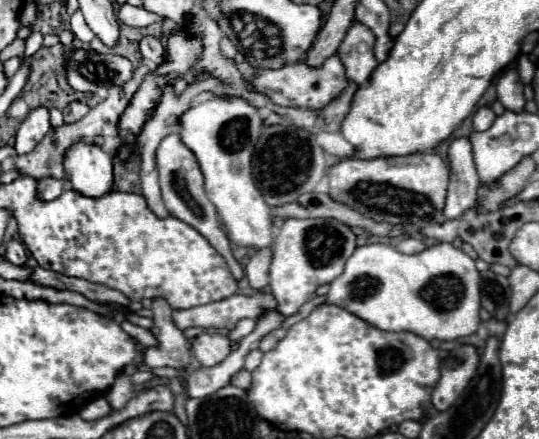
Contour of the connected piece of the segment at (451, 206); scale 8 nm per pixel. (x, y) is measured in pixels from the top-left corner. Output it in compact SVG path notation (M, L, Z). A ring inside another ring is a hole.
M468 139L452 141L452 145L448 147L448 163L450 163L450 187L444 217L458 219L476 205L476 191L480 187Z

